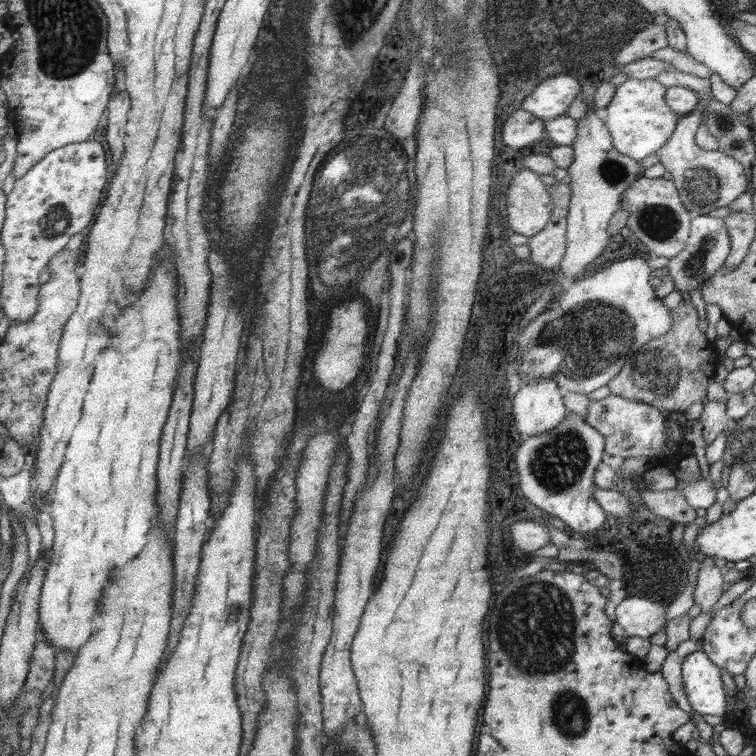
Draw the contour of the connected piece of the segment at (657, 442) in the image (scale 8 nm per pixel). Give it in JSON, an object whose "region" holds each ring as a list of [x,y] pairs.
{"region":[[[610,395],[604,400],[591,402],[587,407],[585,421],[593,426],[605,438],[606,454],[619,460],[634,457],[648,459],[649,466],[660,464],[678,466],[682,458],[694,455],[688,448],[686,440],[681,442],[678,450],[674,450],[675,442],[669,435],[669,418],[667,410],[659,409],[650,403],[633,401],[618,395]]]}

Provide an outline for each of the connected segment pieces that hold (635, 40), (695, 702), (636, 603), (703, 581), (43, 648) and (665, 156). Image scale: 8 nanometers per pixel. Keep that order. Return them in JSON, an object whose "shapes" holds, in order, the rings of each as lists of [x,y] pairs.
{"shapes":[[[[653,22],[646,26],[642,32],[636,35],[622,46],[616,54],[613,64],[625,65],[638,59],[648,57],[652,52],[664,48],[668,44],[665,26]]],[[[704,650],[686,656],[682,663],[681,675],[688,702],[694,710],[701,715],[724,715],[728,697],[720,669]]],[[[630,596],[618,604],[615,622],[625,630],[626,636],[650,638],[666,626],[665,608],[648,598]]],[[[705,554],[699,558],[702,563],[696,580],[694,601],[695,605],[701,608],[701,612],[707,613],[711,612],[722,596],[724,579],[720,568],[714,565],[716,559]]],[[[39,629],[35,650],[30,662],[31,668],[25,681],[25,690],[44,690],[50,684],[54,678],[56,653],[57,650]]],[[[697,93],[696,96],[697,108],[692,113],[682,116],[668,142],[656,150],[655,154],[658,162],[672,174],[678,197],[684,207],[693,215],[706,215],[711,210],[726,207],[744,193],[749,184],[749,175],[747,168],[735,158],[718,150],[700,149],[697,145],[695,135],[702,122],[701,116],[705,104]]]]}

